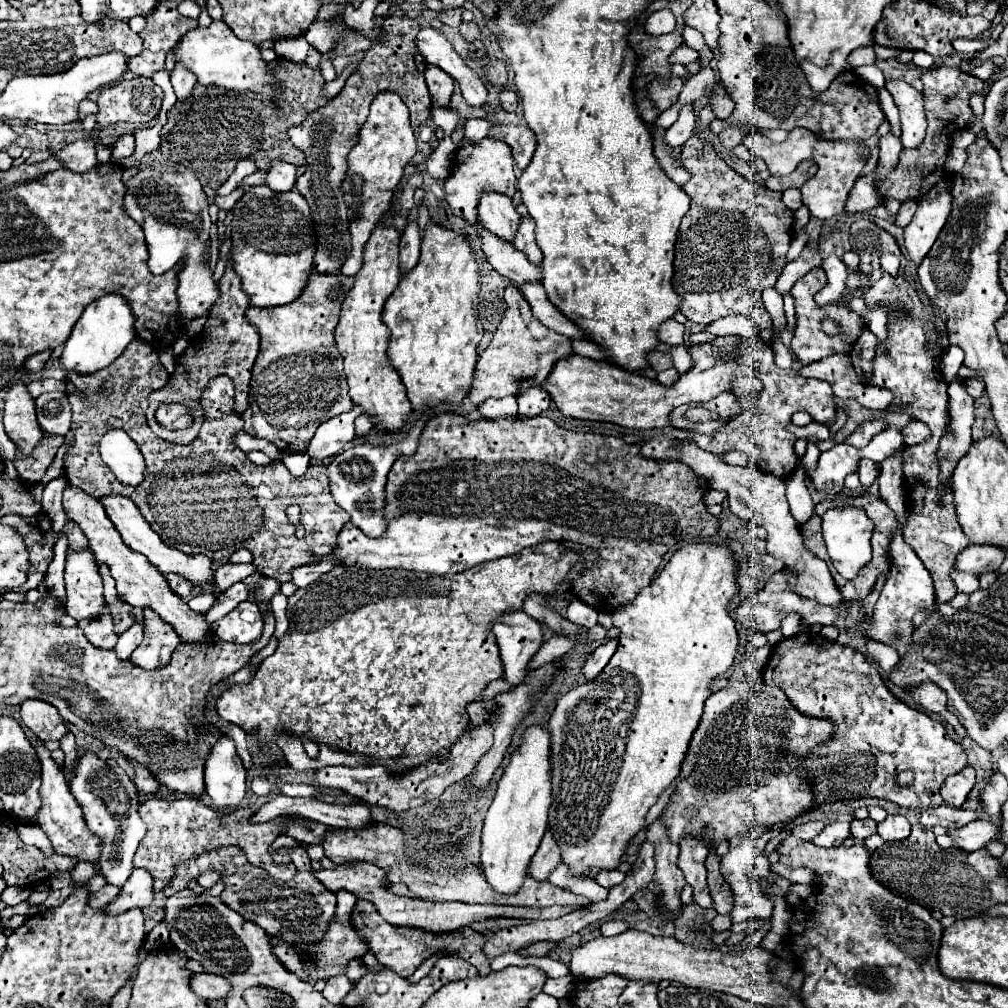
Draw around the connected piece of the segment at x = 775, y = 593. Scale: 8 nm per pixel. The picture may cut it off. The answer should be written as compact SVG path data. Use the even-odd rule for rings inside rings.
M783 569L783 571L775 573L775 575L771 575L763 589L759 589L759 591L753 593L751 597L743 599L743 603L735 609L735 615L737 615L737 619L743 623L745 629L749 629L749 631L759 631L759 633L769 633L769 631L773 631L773 629L779 629L781 619L783 619L785 615L789 615L789 613L797 613L799 617L805 619L807 625L817 625L817 623L819 623L819 625L831 625L831 623L835 621L835 617L837 617L837 613L839 613L839 607L823 607L823 605L819 605L819 603L815 603L815 601L811 601L811 599L799 597L799 595L795 595L785 583L787 583L787 573L785 573L785 569Z

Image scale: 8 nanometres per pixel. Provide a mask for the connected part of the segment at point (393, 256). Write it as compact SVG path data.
M381 223L377 231L369 237L363 253L363 267L355 275L355 285L347 291L341 305L341 321L335 329L337 349L345 361L345 375L349 383L349 395L355 405L363 409L363 415L371 417L373 427L385 433L397 433L409 421L413 407L405 395L405 387L399 379L399 373L391 367L387 359L389 329L381 321L381 311L389 295L397 289L401 271L399 271L399 239L401 231L393 225L387 227Z

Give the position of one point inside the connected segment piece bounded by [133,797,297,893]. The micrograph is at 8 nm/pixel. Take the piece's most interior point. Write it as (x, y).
(177, 829)

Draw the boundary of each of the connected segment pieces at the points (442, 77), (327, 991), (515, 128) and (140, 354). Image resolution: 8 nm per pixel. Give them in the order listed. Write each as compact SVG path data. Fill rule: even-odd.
M429 65L425 71L425 83L429 87L431 99L435 107L449 107L451 95L453 95L453 85L455 81L441 69Z
M337 975L333 979L327 981L325 989L323 989L323 997L329 1001L329 1003L335 1003L339 1005L343 1001L343 997L353 989L351 981L345 977L345 975Z
M493 125L489 129L489 137L505 141L511 147L519 169L529 165L535 151L535 133L527 125Z
M133 339L129 347L123 351L123 355L117 357L103 371L97 371L93 375L73 375L73 373L67 375L65 393L73 407L73 425L71 425L73 447L65 453L65 477L73 485L77 483L77 487L93 491L93 497L103 497L109 493L127 495L139 507L145 521L151 523L153 531L161 535L161 541L165 545L177 547L179 551L185 551L189 555L199 555L199 553L207 555L211 559L213 571L217 571L219 565L225 565L237 549L249 549L253 553L253 563L257 565L259 573L283 583L283 581L291 581L291 577L277 577L277 575L291 575L295 567L313 563L315 557L323 557L329 551L333 551L333 547L337 547L337 535L339 535L337 529L349 523L349 515L333 501L325 469L309 467L307 477L293 477L281 461L275 461L267 467L259 467L251 463L233 443L233 437L239 431L243 431L243 415L237 415L233 411L235 389L233 389L233 381L227 375L219 375L211 379L211 383L202 393L201 405L205 407L205 421L199 437L189 445L175 445L155 437L155 433L147 425L145 419L147 395L163 387L163 375L153 375L153 373L147 375L147 371L163 371L159 367L157 351L153 351L153 347L143 343L141 339ZM109 429L123 429L141 449L147 465L145 479L141 485L137 487L123 485L103 463L99 455L99 441ZM289 505L301 507L301 527L305 529L303 539L295 539L295 525L291 525L285 517L285 509Z

